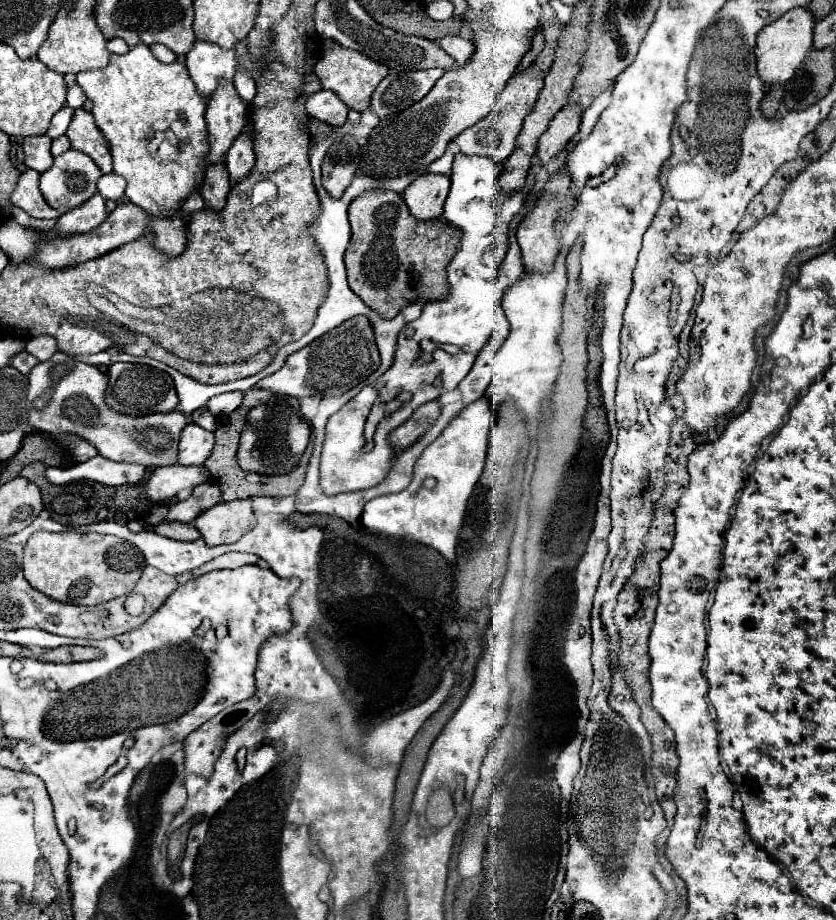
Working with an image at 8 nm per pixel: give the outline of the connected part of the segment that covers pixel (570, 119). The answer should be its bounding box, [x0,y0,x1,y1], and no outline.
[538,103,582,163]

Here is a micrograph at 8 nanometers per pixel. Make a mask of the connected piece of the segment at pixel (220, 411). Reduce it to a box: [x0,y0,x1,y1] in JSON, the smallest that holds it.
[208,391,242,415]

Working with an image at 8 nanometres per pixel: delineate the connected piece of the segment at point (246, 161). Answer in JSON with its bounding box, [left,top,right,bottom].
[224,131,254,183]

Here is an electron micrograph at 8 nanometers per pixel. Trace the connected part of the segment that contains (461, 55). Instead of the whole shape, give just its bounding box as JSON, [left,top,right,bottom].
[436,35,474,65]

